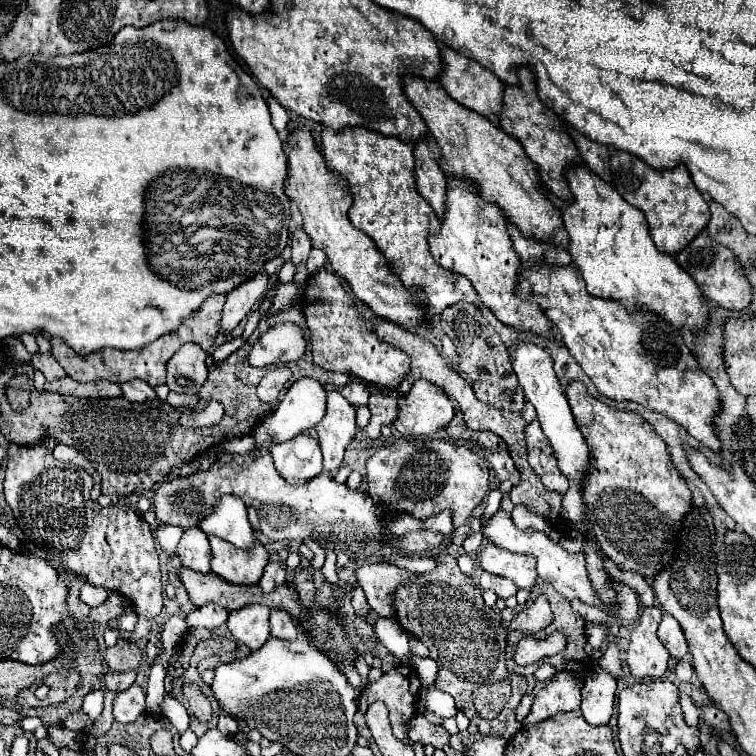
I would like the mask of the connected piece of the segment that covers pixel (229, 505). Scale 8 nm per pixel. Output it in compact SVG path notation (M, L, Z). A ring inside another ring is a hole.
M225 495L217 501L213 511L199 523L199 529L207 535L217 535L239 549L253 549L257 537L247 519L247 507L239 497Z

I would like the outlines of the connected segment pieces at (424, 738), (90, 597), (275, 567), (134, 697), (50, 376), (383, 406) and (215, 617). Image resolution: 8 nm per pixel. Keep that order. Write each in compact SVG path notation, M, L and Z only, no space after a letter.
M425 715L413 717L413 721L409 721L409 741L413 743L421 743L421 745L433 745L437 749L445 747L449 743L449 731L443 725L435 725L431 723Z
M85 583L85 585L81 587L81 591L79 591L81 601L87 603L89 607L101 605L109 595L111 595L109 589L101 589L101 587L95 587L95 585L89 585L89 583Z
M271 559L263 571L263 577L259 581L259 587L265 591L265 593L271 593L273 589L277 589L279 585L287 583L287 571L285 571L285 565L277 559Z
M131 685L127 691L117 693L113 717L119 723L133 723L143 713L145 713L145 691L139 685Z
M35 353L33 359L31 359L31 365L35 369L39 369L47 381L53 381L53 379L59 379L59 377L65 377L65 371L61 369L61 365L49 355L49 353Z
M371 393L367 403L367 407L371 409L371 421L365 427L371 439L381 437L381 427L391 425L397 419L397 405L399 405L397 397L387 397L385 393Z
M207 603L203 607L197 607L189 617L185 619L189 627L205 627L205 629L215 629L219 625L227 623L227 611L217 605L217 603Z

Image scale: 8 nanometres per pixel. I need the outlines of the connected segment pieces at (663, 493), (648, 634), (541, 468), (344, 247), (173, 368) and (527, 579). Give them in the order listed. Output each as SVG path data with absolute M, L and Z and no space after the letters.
M569 381L565 393L589 445L589 469L581 493L597 543L621 571L633 569L653 579L673 559L681 519L693 505L691 491L673 467L665 441L639 413L601 403L579 381Z
M643 607L641 619L631 631L629 649L627 649L627 665L631 675L637 679L643 677L661 677L669 667L669 651L661 645L657 637L657 625L661 621L663 609Z
M531 421L525 427L525 439L527 439L527 451L529 451L529 465L541 477L543 485L551 491L565 493L569 489L569 481L559 471L551 445L549 445L549 439L545 437L543 429L539 427L539 421Z
M307 127L295 129L293 133L289 133L287 147L289 147L287 149L289 169L285 179L285 193L291 201L297 203L303 215L303 227L311 237L311 245L325 251L333 271L349 283L355 297L367 303L375 315L399 323L405 329L421 325L425 315L417 305L417 301L403 287L399 277L389 273L389 269L385 267L387 265L385 257L375 247L373 239L369 239L365 233L361 233L349 223L347 217L347 211L351 207L349 183L341 179L335 171L329 171L323 153L315 145L313 133Z
M185 343L167 363L167 387L175 393L199 393L207 379L207 353L195 345Z
M487 545L481 553L481 569L511 579L519 589L533 591L537 571L533 557L523 553L509 553L507 549L497 549L495 545Z

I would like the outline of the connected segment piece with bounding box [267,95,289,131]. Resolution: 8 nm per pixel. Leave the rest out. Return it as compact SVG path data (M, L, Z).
M273 95L267 99L267 103L269 103L271 117L273 117L273 127L275 127L277 131L283 131L283 129L285 129L285 125L287 125L287 121L289 121L287 109L285 109L285 107L281 107L281 103L279 103Z

